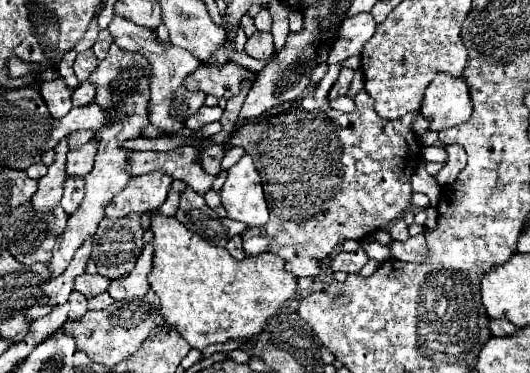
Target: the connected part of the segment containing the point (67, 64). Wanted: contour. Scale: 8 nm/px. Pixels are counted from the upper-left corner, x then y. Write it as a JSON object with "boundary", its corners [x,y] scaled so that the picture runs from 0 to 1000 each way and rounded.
{"boundary":[[[142,134],[123,139],[123,150],[115,155],[115,166],[111,166],[111,177],[108,177],[111,198],[126,214],[126,225],[130,225],[134,236],[145,236],[145,231],[149,231],[149,220],[142,214],[142,198],[138,198],[138,161],[142,161],[142,150],[145,150]]]}

